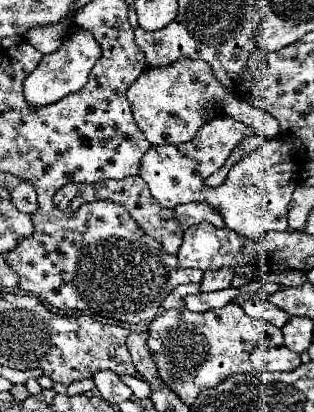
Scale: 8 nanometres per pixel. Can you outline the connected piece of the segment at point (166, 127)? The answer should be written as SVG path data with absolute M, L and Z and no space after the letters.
M180 59L170 67L158 67L158 69L150 67L136 79L136 83L128 89L126 95L132 105L134 119L140 131L146 135L146 139L152 145L190 141L196 135L196 131L202 127L202 123L206 123L204 121L206 107L216 107L220 113L234 117L244 125L250 125L262 137L274 139L280 133L278 121L272 115L266 115L266 111L248 105L246 101L226 91L226 87L218 83L218 79L212 75L210 65L206 65L204 61Z

